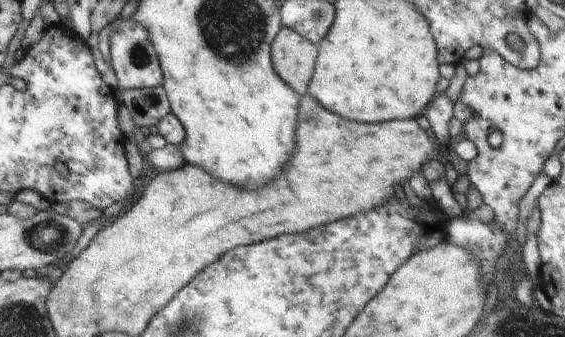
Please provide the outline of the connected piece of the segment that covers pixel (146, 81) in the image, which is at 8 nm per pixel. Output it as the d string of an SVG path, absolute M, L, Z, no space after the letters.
M132 16L123 22L116 20L111 24L116 32L110 38L110 65L113 67L121 89L142 89L161 87L164 81L160 62L153 44L148 37L146 28L137 24Z

